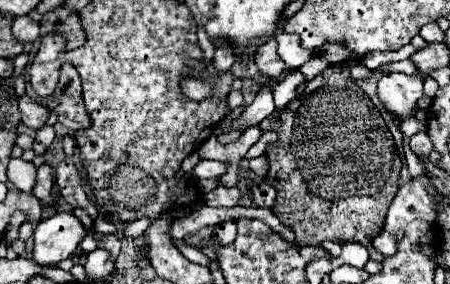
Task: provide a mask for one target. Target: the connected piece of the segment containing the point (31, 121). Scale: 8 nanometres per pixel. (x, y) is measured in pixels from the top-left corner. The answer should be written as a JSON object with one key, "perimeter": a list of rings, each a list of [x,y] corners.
{"perimeter":[[[27,95],[19,99],[19,111],[21,111],[21,123],[31,129],[41,129],[49,117],[49,111],[43,105],[31,101]]]}

